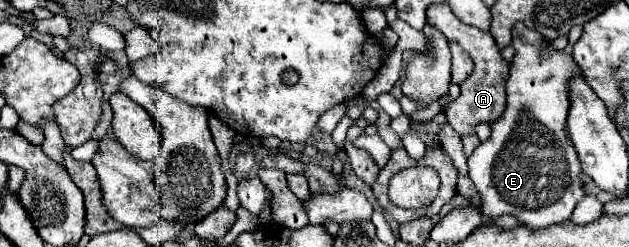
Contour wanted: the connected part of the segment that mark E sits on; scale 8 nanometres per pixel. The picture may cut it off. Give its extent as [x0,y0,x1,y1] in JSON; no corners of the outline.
[468,23,584,229]

